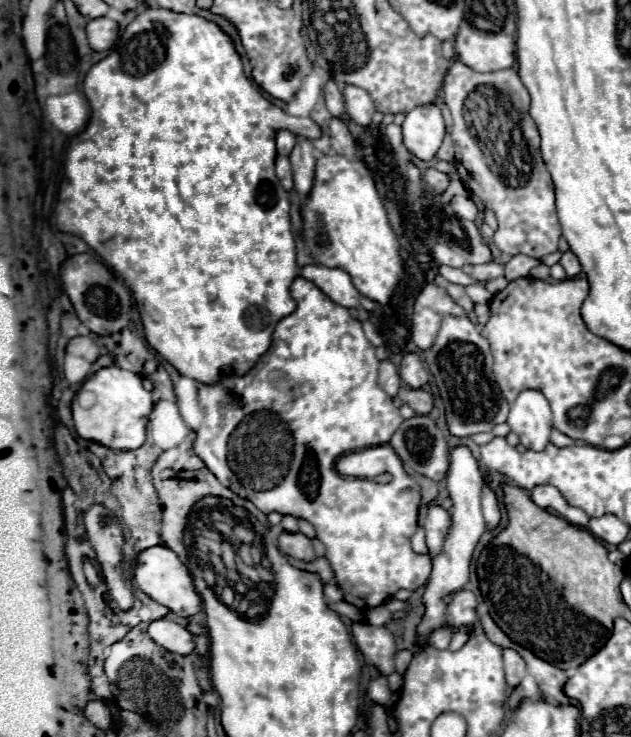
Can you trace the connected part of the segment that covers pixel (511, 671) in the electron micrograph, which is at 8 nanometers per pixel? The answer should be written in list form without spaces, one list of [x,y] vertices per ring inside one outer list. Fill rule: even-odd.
[[[504,650],[504,666],[506,666],[506,682],[510,688],[516,688],[524,674],[526,674],[526,664],[524,660],[514,652],[514,650]]]

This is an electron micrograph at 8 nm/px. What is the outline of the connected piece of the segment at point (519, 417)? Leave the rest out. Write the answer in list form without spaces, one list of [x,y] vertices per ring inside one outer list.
[[[524,390],[510,408],[508,424],[528,450],[540,452],[546,448],[552,432],[552,410],[544,394],[538,390]]]

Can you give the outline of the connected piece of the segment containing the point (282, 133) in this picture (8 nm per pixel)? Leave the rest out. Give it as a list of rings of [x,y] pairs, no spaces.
[[[278,130],[276,134],[276,152],[280,156],[288,156],[296,144],[296,136],[290,130]]]

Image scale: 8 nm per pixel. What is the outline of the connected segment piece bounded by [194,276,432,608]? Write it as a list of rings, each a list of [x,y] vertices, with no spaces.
[[[298,276],[292,282],[290,294],[292,294],[292,298],[296,300],[298,306],[296,306],[296,310],[290,316],[286,316],[286,318],[282,318],[278,322],[278,326],[274,330],[274,344],[260,358],[260,362],[248,374],[244,374],[244,376],[224,376],[220,384],[214,384],[214,386],[204,386],[202,384],[200,386],[200,390],[198,390],[198,404],[200,404],[200,410],[204,412],[204,424],[196,432],[194,450],[202,458],[206,468],[226,488],[230,488],[238,496],[242,494],[242,498],[250,500],[260,512],[264,512],[264,514],[280,512],[280,514],[288,514],[288,516],[294,516],[294,518],[308,520],[314,526],[314,530],[316,530],[316,538],[326,544],[326,558],[332,564],[332,570],[334,570],[334,576],[336,576],[336,584],[342,590],[344,600],[354,604],[356,608],[374,608],[374,606],[384,604],[400,588],[416,590],[430,576],[430,570],[432,570],[430,556],[420,556],[420,554],[416,554],[410,548],[410,538],[414,536],[414,532],[418,528],[416,520],[418,520],[418,506],[420,506],[420,488],[418,488],[416,480],[392,480],[390,484],[378,484],[378,482],[368,480],[368,478],[346,478],[346,476],[340,476],[336,472],[334,462],[344,453],[370,448],[370,446],[388,444],[392,434],[402,424],[402,416],[400,416],[400,410],[392,404],[392,398],[378,386],[378,366],[380,366],[380,360],[374,354],[376,348],[368,342],[368,338],[362,332],[360,322],[350,316],[348,308],[334,304],[318,286],[314,286],[312,282],[304,280],[302,276]]]

